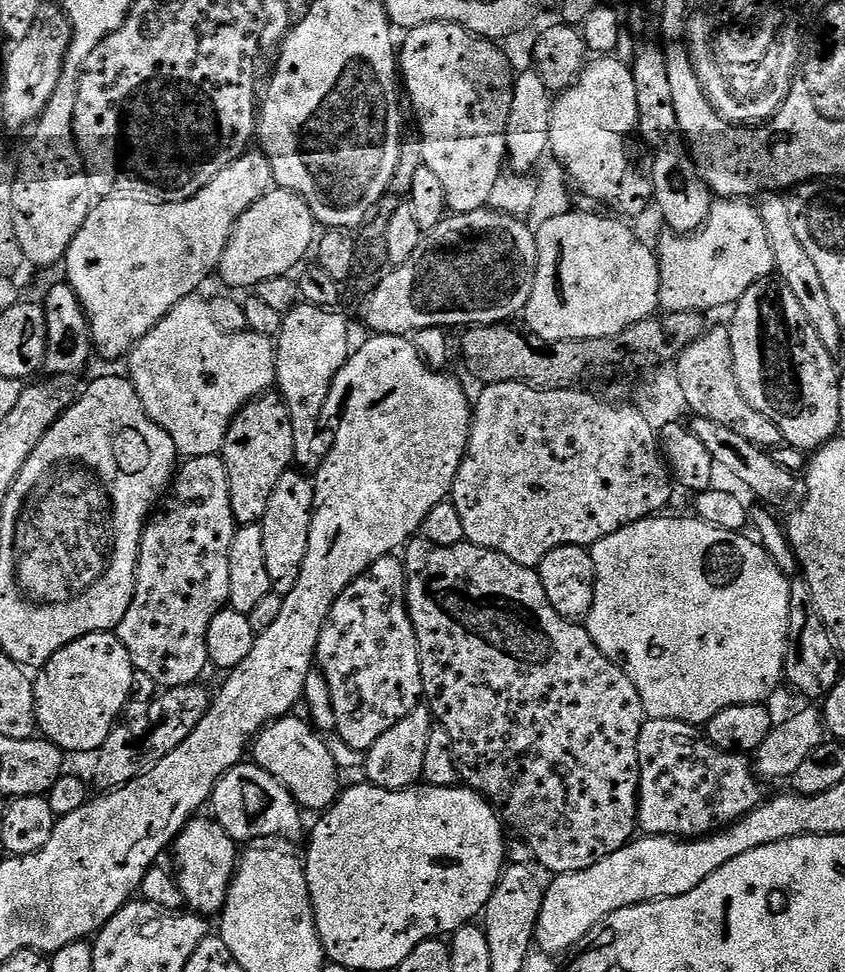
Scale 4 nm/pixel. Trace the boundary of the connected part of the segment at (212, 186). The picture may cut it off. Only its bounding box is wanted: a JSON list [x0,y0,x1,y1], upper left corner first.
[62,150,273,360]

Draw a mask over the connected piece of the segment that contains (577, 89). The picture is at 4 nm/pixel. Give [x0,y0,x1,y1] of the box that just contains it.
[550,54,653,217]

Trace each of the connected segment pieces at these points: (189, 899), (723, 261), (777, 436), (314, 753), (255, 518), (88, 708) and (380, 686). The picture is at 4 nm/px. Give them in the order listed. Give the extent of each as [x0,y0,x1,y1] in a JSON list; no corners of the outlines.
[[170,818,238,918],[658,198,776,313],[674,329,783,448],[250,714,342,814],[222,394,298,525],[34,631,132,754],[315,555,424,753]]

